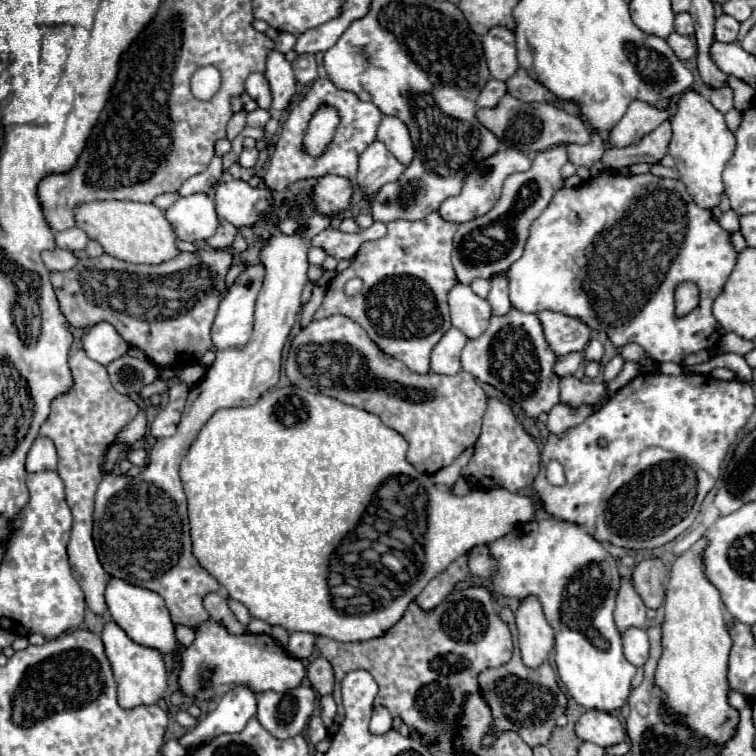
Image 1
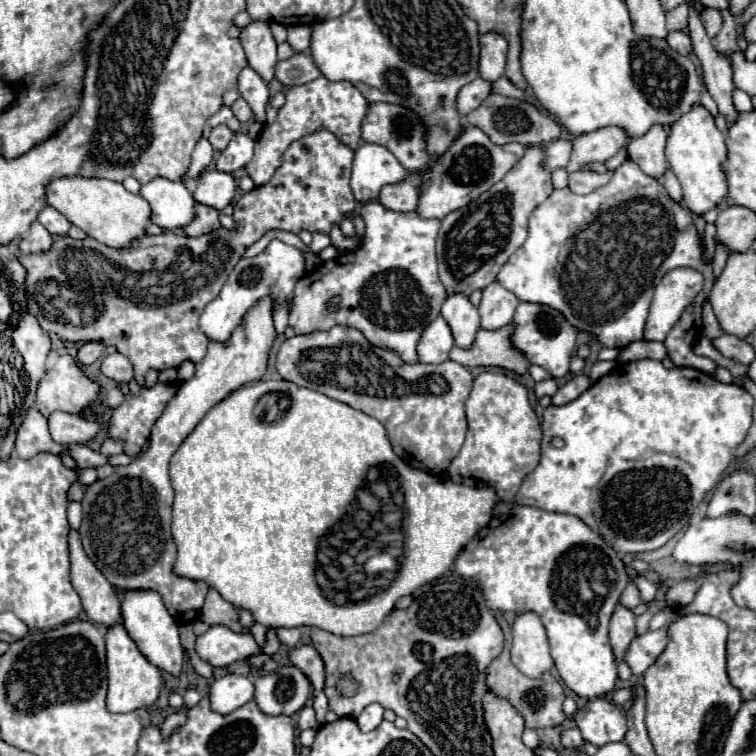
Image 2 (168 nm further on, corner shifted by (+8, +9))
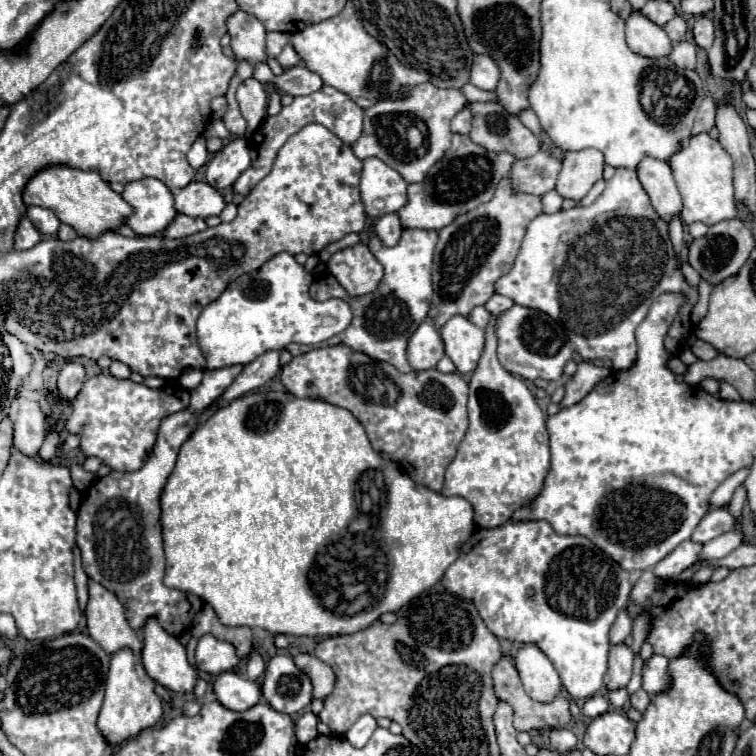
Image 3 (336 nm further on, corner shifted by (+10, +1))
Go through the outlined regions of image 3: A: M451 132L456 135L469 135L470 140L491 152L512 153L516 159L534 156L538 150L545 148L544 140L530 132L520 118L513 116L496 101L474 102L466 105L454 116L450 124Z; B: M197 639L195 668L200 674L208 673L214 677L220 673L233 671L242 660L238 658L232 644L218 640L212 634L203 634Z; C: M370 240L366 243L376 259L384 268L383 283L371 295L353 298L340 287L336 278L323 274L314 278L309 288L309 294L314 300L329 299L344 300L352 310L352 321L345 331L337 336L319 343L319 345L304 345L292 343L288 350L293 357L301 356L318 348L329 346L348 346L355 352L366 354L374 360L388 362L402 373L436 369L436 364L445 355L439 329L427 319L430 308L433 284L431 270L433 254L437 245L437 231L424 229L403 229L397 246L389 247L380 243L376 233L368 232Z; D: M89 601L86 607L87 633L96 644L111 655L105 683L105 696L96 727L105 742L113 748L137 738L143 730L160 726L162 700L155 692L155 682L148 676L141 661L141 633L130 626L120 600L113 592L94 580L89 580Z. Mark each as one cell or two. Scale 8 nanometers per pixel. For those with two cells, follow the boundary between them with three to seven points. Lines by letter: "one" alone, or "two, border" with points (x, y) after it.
A: two, border (469, 105), (471, 113), (469, 134)
B: one
C: two, border (427, 320), (407, 338), (405, 354), (413, 370)
D: two, border (111, 655), (120, 649), (128, 648), (140, 657)

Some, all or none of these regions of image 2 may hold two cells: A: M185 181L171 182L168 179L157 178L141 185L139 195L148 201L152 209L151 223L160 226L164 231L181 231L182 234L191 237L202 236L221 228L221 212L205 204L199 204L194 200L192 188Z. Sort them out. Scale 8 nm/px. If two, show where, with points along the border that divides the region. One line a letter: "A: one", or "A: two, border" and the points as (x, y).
A: two, border (197, 203), (194, 206), (195, 215), (180, 230)

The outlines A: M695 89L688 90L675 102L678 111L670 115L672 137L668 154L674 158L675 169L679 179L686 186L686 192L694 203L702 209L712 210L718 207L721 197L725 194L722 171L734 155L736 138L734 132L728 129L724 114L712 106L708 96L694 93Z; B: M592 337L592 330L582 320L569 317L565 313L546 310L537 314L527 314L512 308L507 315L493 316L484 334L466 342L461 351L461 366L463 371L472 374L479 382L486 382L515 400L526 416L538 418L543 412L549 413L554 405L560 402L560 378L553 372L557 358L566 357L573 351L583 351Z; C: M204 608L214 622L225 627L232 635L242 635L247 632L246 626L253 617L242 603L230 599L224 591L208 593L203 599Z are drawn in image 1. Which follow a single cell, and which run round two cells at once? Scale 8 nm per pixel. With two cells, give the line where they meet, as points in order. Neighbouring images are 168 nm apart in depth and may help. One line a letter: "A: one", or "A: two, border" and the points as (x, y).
A: one
B: two, border (537, 314), (545, 342), (557, 357)
C: two, border (228, 597), (226, 600), (231, 612), (245, 626)

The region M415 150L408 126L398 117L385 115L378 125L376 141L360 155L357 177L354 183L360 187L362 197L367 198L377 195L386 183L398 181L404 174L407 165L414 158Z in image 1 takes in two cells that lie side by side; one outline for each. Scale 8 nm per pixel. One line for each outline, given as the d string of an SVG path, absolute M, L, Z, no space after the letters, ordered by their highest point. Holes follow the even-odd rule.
M385 115L378 125L376 140L384 143L386 149L402 163L410 165L415 154L408 126L398 117Z
M376 140L360 155L354 183L360 187L362 197L375 196L386 183L398 181L405 169L384 143Z

